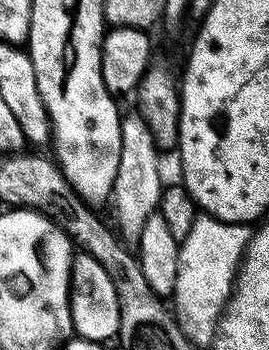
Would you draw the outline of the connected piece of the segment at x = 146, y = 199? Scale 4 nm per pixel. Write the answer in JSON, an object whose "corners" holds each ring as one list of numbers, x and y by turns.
{"corners":[[138,113,122,119,121,160,117,164,117,176,111,189,110,201,115,202,115,220,117,233,128,243,138,243,145,222,160,209,160,198,165,189,165,181,159,175,160,151,153,141,149,128]]}

